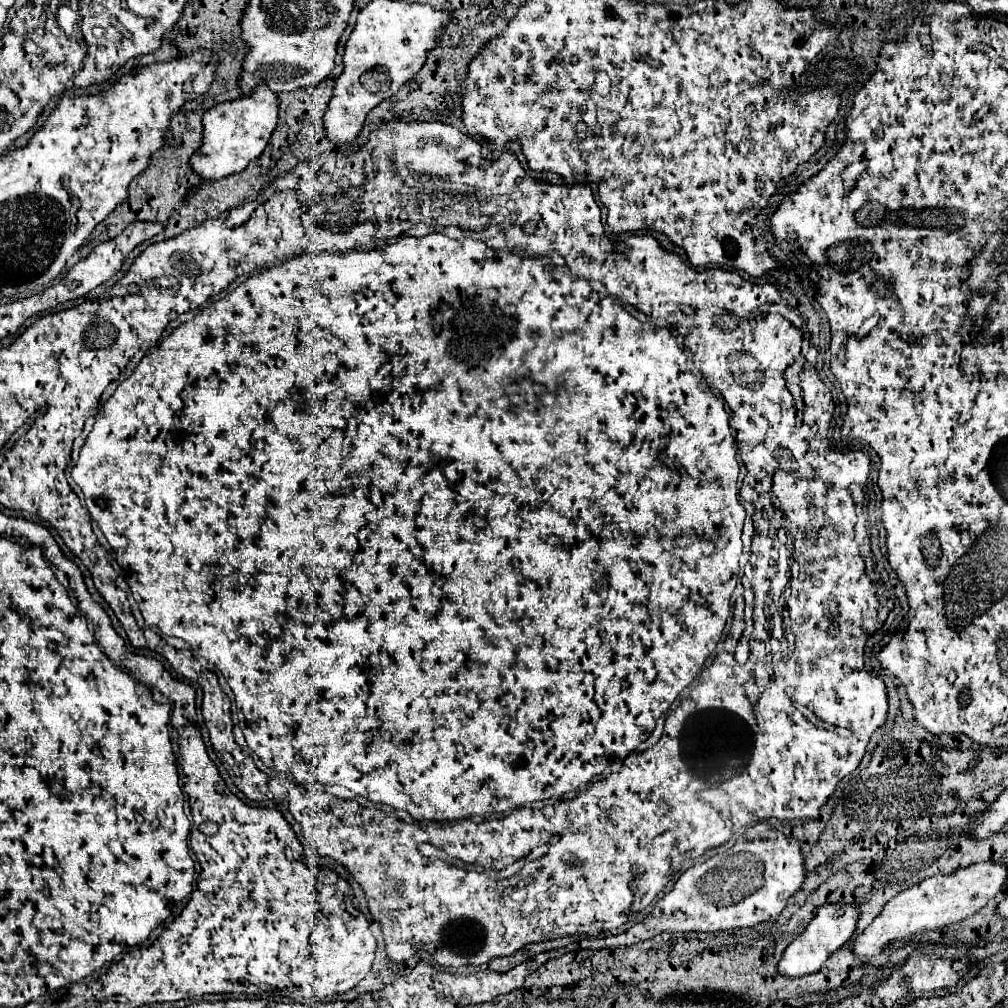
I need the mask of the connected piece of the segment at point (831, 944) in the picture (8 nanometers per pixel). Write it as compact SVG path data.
M823 905L813 921L807 925L807 929L785 949L781 961L777 963L777 973L783 977L803 977L817 973L821 965L827 961L827 957L839 949L855 931L857 923L857 911L851 905Z

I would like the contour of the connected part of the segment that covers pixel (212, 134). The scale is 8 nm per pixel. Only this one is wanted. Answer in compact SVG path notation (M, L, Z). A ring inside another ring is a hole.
M263 85L255 87L253 93L247 97L215 105L203 115L203 143L189 159L191 169L203 181L219 181L233 173L243 171L249 161L253 161L257 155L263 153L271 137L271 131L275 129L275 123L277 123L277 97Z

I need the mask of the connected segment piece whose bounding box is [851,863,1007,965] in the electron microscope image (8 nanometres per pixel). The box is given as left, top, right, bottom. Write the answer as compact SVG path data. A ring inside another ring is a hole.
M975 863L971 867L959 869L953 875L935 875L901 891L883 907L883 911L875 917L875 921L853 941L851 951L855 955L855 961L859 965L865 965L869 963L869 959L879 957L897 939L905 939L905 937L909 939L923 931L943 929L951 923L971 917L1001 891L1005 879L1007 879L1007 869L1003 865Z

